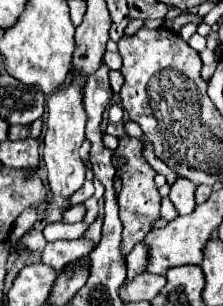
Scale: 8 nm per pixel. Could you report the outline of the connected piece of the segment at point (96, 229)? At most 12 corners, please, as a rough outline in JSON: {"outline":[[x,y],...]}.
{"outline":[[100,208],[98,218],[88,226],[82,238],[98,244],[102,238],[104,210]]}

